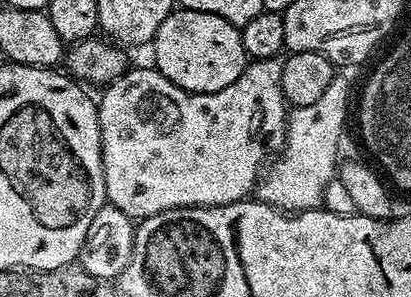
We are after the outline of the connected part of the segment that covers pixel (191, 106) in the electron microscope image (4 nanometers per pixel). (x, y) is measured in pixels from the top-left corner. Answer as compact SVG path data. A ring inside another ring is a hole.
M256 59L247 62L245 69L224 89L216 93L196 93L186 91L183 87L177 87L168 77L164 77L153 66L138 67L127 70L126 74L115 79L105 88L102 99L97 100L98 120L100 121L100 133L102 134L102 160L104 161L104 185L106 186L106 201L109 206L120 209L128 218L141 221L152 217L161 211L167 211L173 207L219 207L224 203L235 203L247 198L255 190L263 170L266 159L266 147L270 151L277 152L286 141L286 125L288 122L288 107L282 97L282 59Z

